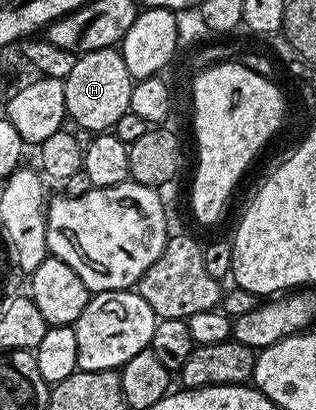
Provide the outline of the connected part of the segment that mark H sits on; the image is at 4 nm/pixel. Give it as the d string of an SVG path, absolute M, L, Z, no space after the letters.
M119 47L90 50L71 61L68 73L63 73L65 86L65 110L67 119L77 128L85 128L95 134L115 129L118 118L128 112L133 79L126 70L126 58Z

